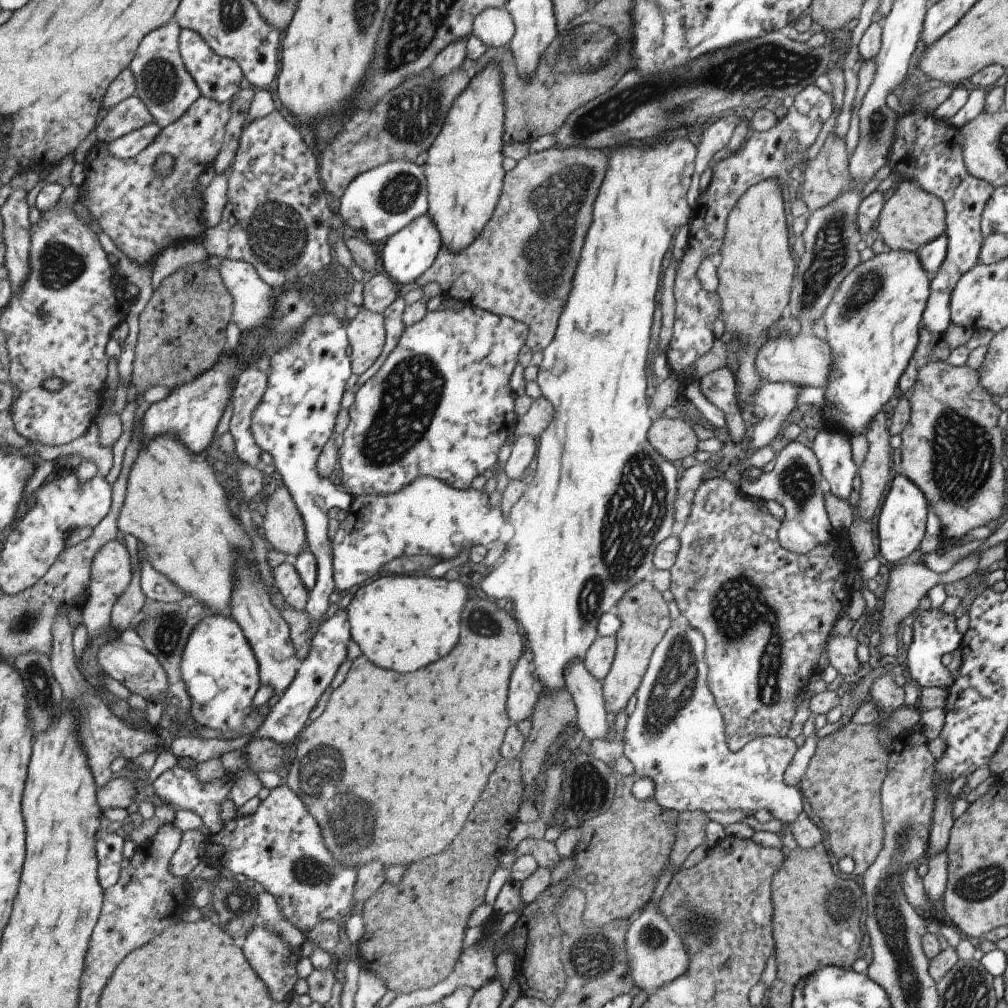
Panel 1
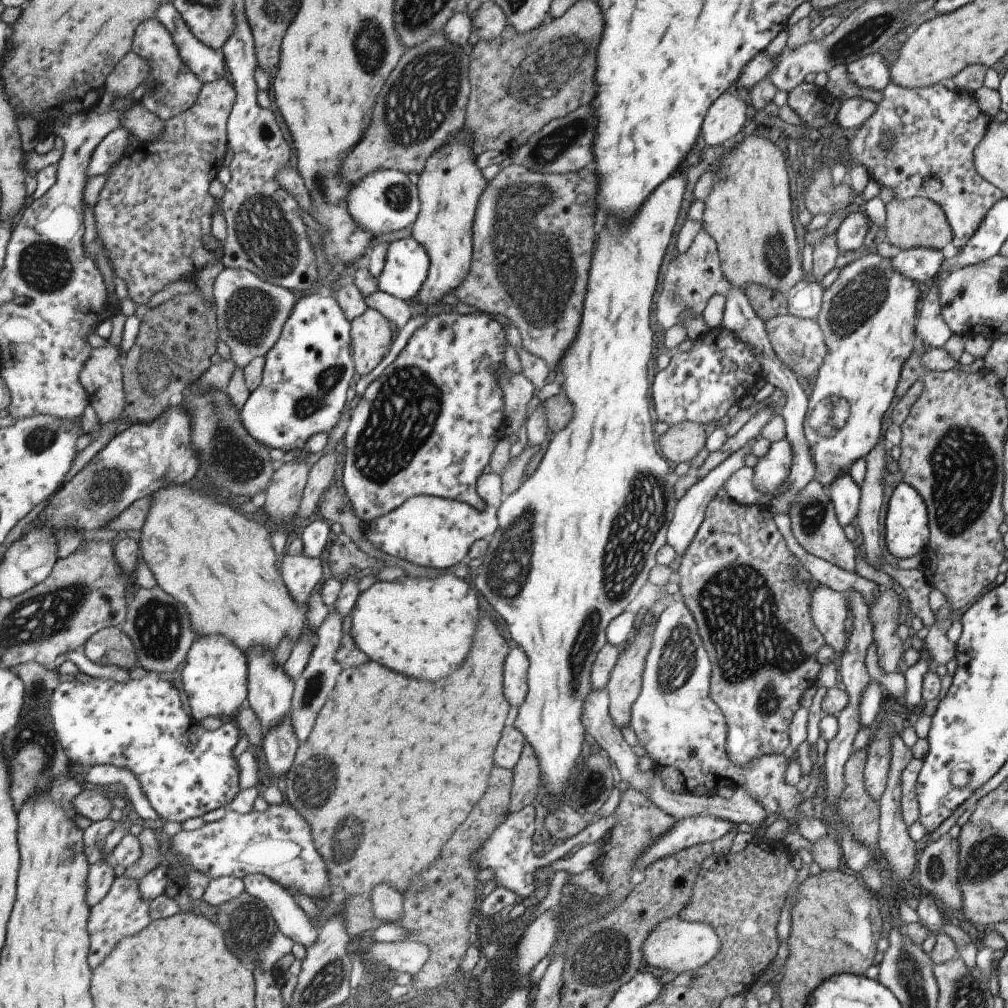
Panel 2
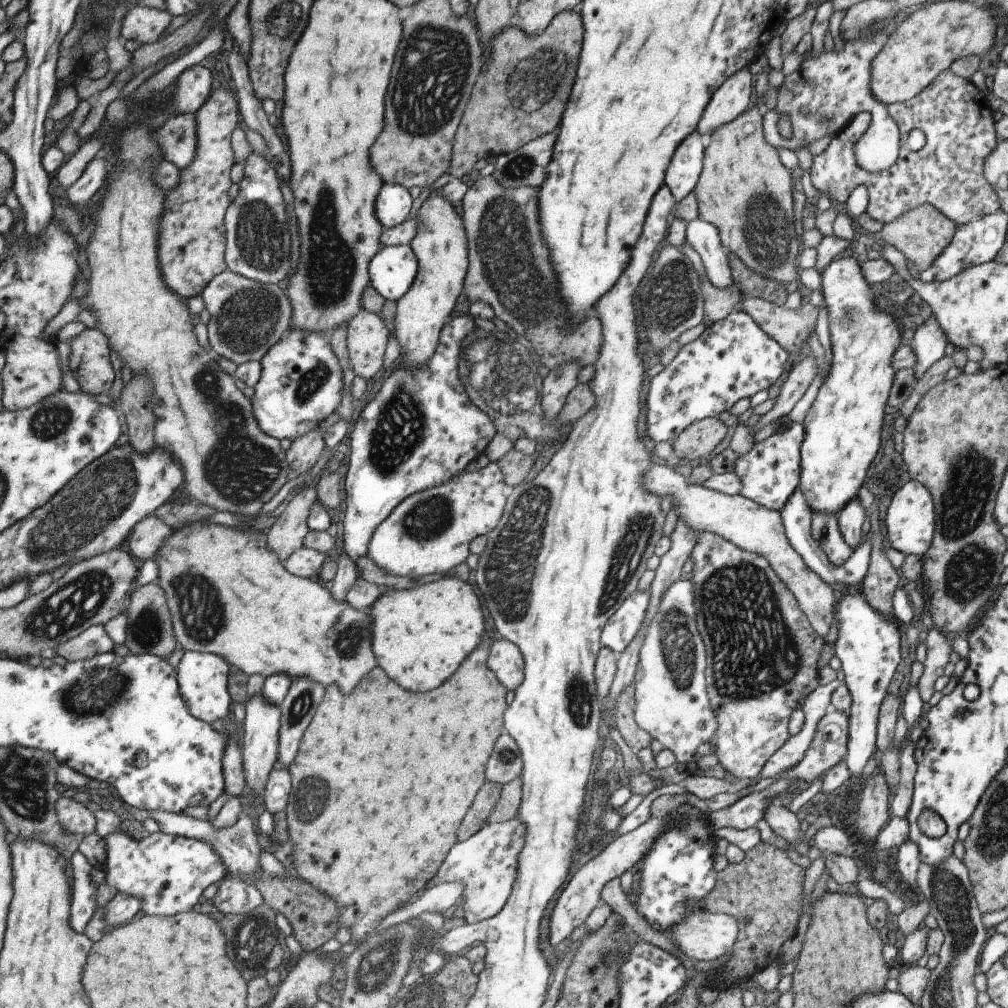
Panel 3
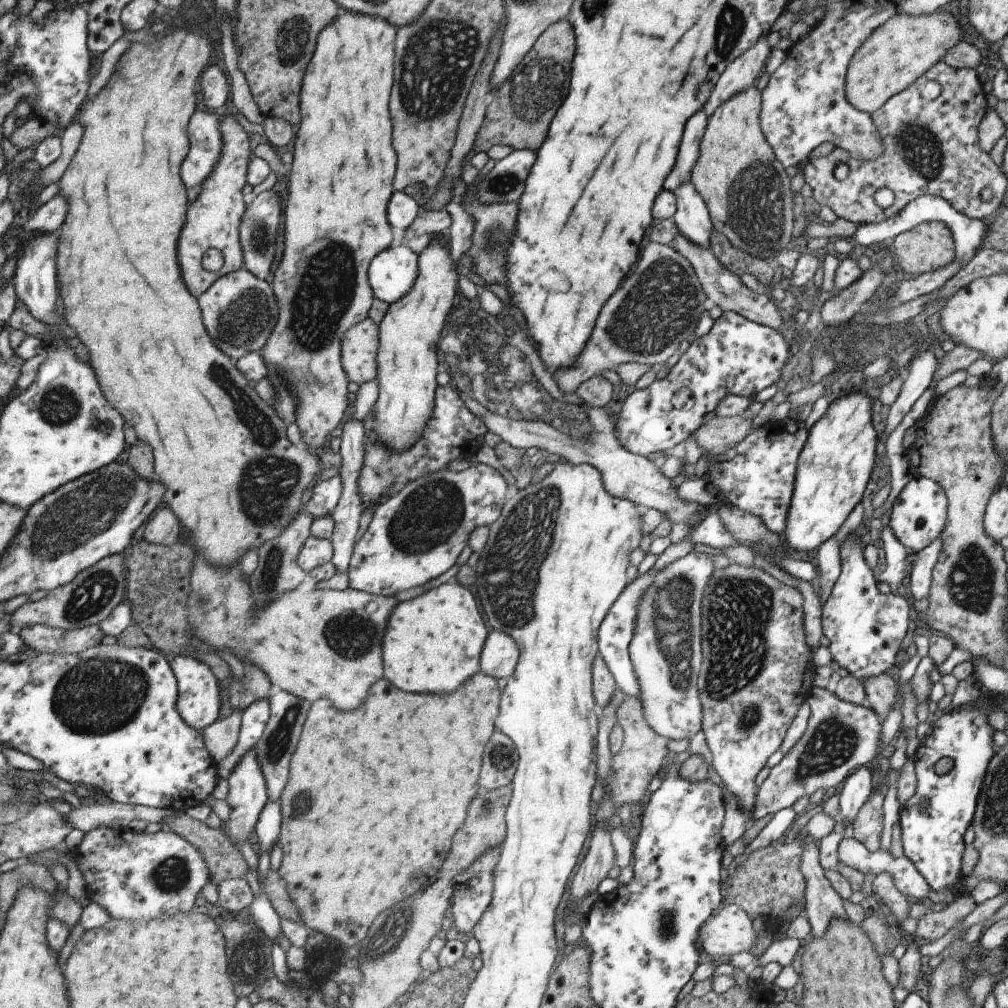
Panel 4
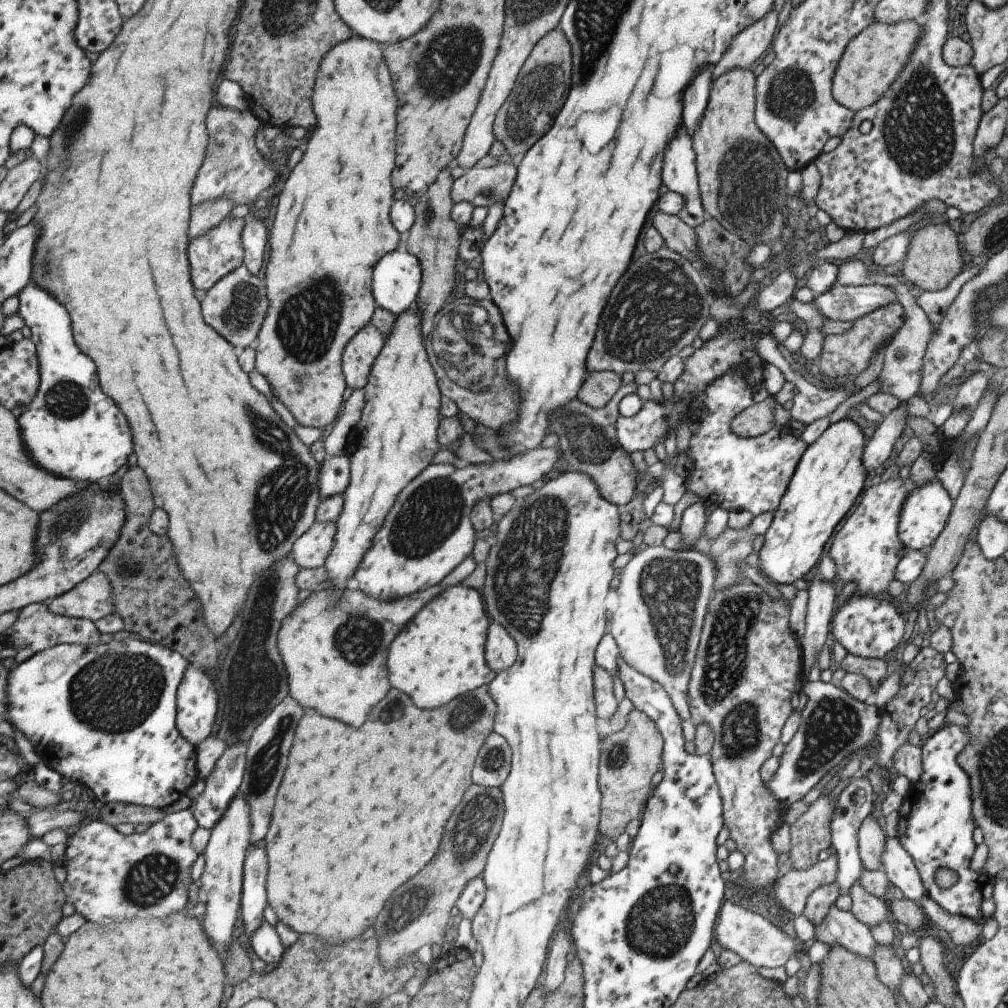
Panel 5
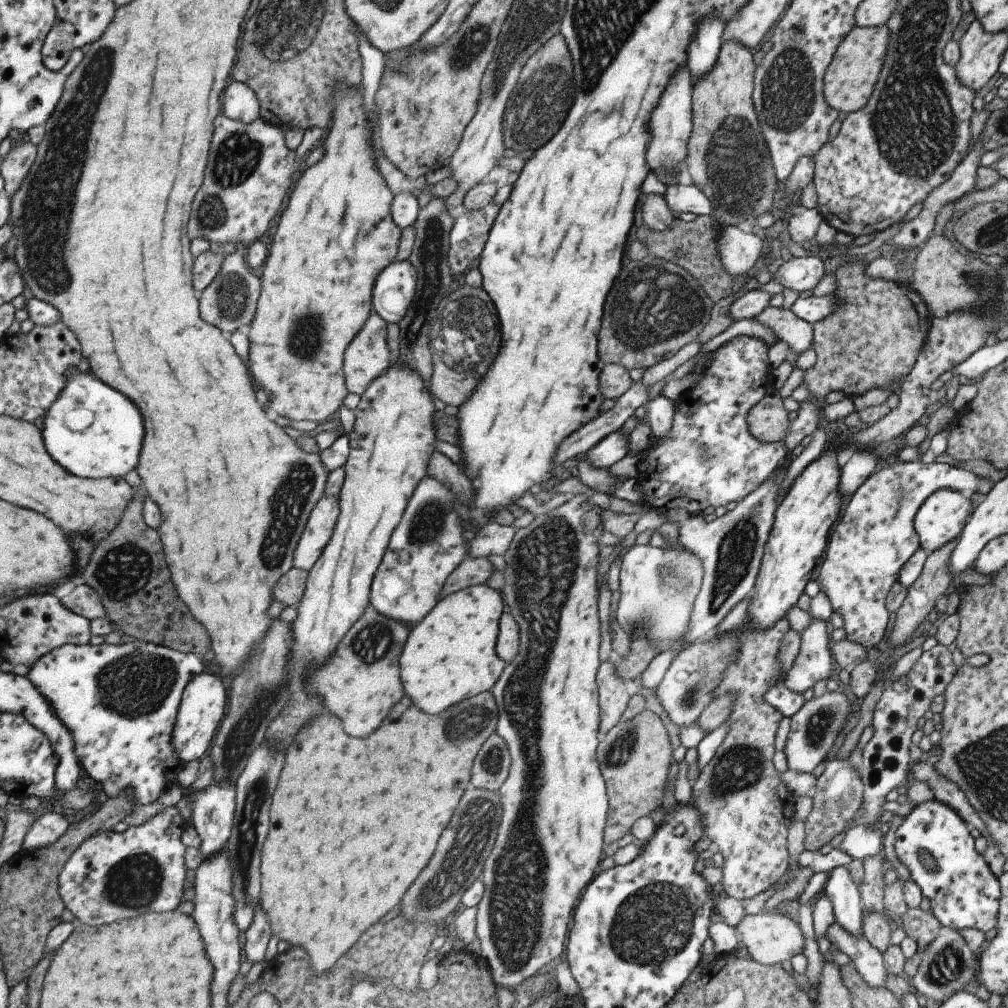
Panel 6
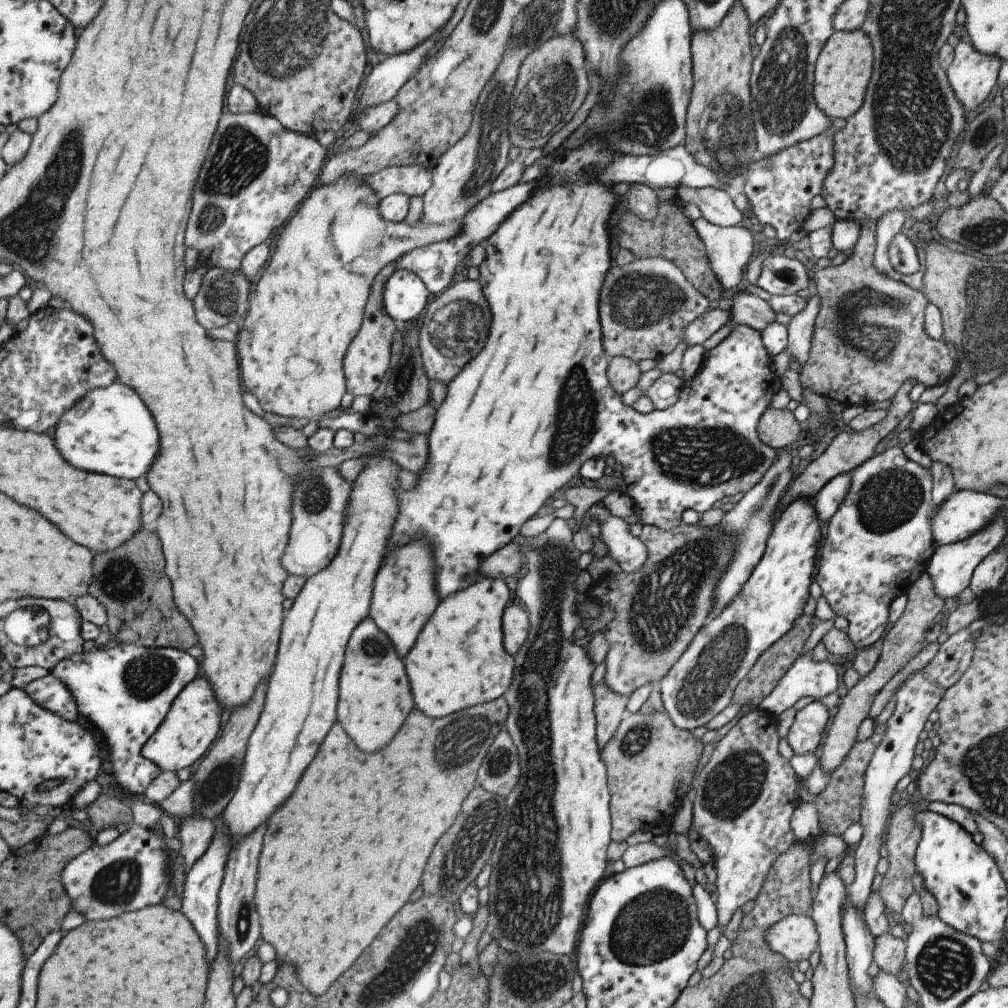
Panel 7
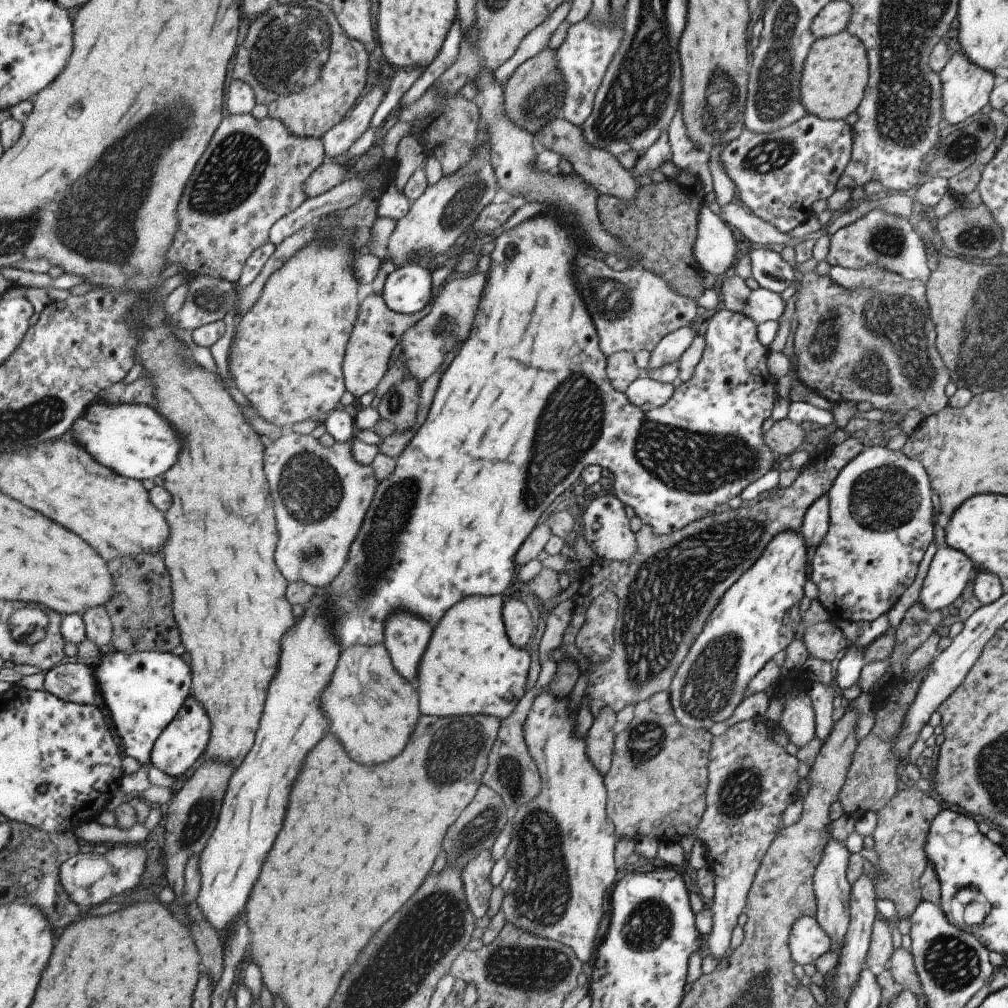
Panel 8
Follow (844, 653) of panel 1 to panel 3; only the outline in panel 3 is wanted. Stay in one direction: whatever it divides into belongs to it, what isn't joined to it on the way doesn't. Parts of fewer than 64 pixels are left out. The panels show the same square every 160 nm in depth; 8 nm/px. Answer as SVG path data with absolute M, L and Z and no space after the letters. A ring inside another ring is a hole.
M656 463L652 464L644 475L641 486L642 489L659 495L660 500L669 494L672 505L677 504L678 517L698 533L712 532L743 550L762 556L780 581L791 591L811 628L820 637L829 632L829 624L834 620L838 595L818 574L803 563L802 558L791 548L777 511L769 510L740 494L731 496L703 486L689 485L675 469Z

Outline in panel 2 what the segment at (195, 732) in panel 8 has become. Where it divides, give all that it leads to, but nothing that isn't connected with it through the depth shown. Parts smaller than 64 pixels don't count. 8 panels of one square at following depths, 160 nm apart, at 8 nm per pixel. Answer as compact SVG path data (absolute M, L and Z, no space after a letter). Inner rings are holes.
M225 635L199 636L187 654L177 677L183 683L183 690L188 696L191 716L195 720L214 716L234 719L235 712L249 702L250 696L250 661L246 652L239 648Z

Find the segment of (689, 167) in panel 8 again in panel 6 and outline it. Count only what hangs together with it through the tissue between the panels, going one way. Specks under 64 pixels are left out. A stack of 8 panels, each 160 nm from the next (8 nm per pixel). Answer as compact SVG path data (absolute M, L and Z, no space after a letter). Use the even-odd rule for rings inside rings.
M693 184L669 185L662 197L673 212L693 212L696 215L707 215L709 218L713 218L709 200Z

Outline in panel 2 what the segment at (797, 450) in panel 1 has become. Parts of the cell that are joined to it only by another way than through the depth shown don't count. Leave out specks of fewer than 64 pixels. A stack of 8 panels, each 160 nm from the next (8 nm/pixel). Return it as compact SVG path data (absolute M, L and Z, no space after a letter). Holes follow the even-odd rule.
M741 467L736 470L724 483L724 491L721 492L726 498L741 506L767 505L775 499L779 499L789 488L790 482L785 478L773 492L762 493L754 487L752 476L754 470L751 467ZM817 479L809 480L790 504L788 517L791 534L801 548L813 556L835 564L841 570L854 572L856 551L851 541L844 535L842 526L837 522L827 487Z

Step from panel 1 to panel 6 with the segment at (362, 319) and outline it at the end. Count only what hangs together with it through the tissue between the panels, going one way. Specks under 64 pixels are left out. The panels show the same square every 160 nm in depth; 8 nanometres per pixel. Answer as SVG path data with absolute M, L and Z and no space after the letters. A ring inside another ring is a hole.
M371 311L363 328L350 340L342 354L342 371L348 393L360 395L388 366L387 323Z

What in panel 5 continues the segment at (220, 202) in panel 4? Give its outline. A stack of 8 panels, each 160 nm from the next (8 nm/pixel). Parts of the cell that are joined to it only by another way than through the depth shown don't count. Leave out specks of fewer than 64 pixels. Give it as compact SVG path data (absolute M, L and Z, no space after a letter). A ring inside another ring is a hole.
M225 217L216 227L207 231L199 238L191 240L189 256L191 256L191 270L195 276L197 290L210 290L222 278L242 267L246 262L246 250L242 232L247 218Z

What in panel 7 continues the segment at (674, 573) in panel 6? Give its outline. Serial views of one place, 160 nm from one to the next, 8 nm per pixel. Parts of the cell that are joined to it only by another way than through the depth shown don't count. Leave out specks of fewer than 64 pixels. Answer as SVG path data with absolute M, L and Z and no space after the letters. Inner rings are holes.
M611 516L599 523L599 539L607 547L607 555L617 562L624 573L631 574L643 566L647 551L644 544L629 533L628 528L623 519Z

